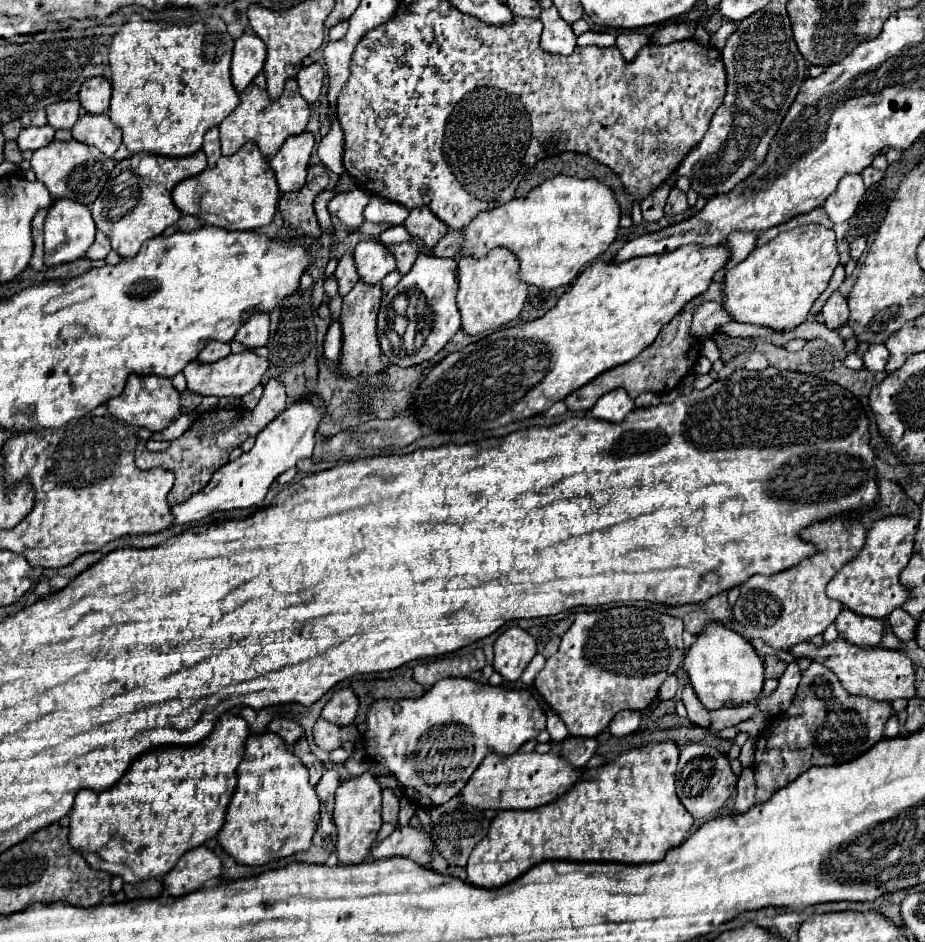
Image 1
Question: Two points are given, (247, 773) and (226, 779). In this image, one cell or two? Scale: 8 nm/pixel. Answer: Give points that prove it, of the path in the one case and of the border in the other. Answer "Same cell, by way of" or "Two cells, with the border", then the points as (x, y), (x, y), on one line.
Two cells, with the border (216, 838), (224, 826), (226, 809), (236, 788), (236, 771), (243, 759), (246, 741), (252, 733)

